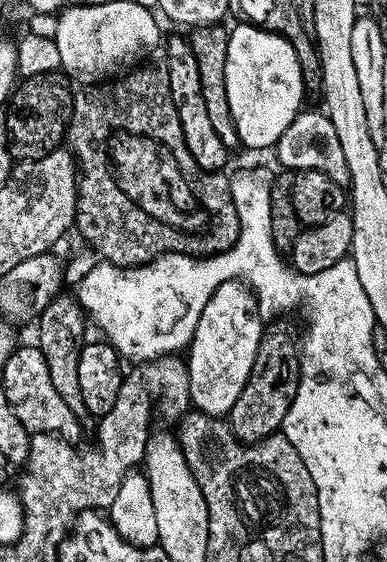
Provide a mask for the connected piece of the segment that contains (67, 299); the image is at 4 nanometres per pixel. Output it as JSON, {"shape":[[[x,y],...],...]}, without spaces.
{"shape":[[[57,294],[39,315],[36,326],[38,326],[37,347],[40,348],[42,355],[46,359],[50,381],[52,387],[56,389],[62,400],[70,407],[70,411],[74,414],[81,426],[92,421],[90,412],[84,407],[83,395],[80,394],[79,383],[79,356],[82,348],[86,344],[86,315],[77,300],[70,294]]]}

